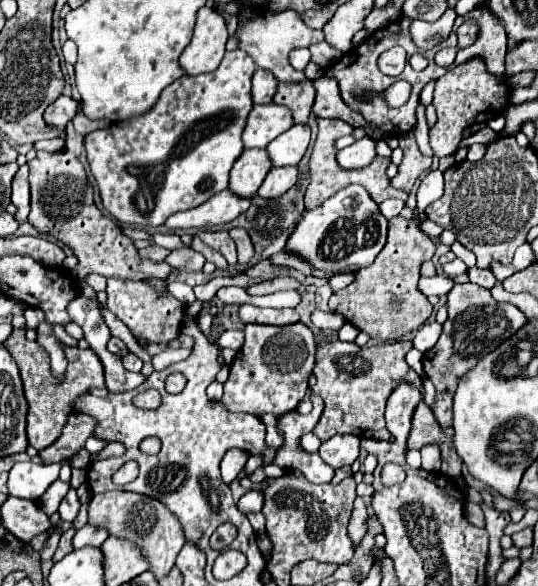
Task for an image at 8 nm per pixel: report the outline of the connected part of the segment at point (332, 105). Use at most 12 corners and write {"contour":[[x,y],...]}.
{"contour":[[322,75],[314,80],[316,117],[342,119],[364,127],[376,140],[389,137],[366,125],[360,113],[344,105],[338,83]]}

